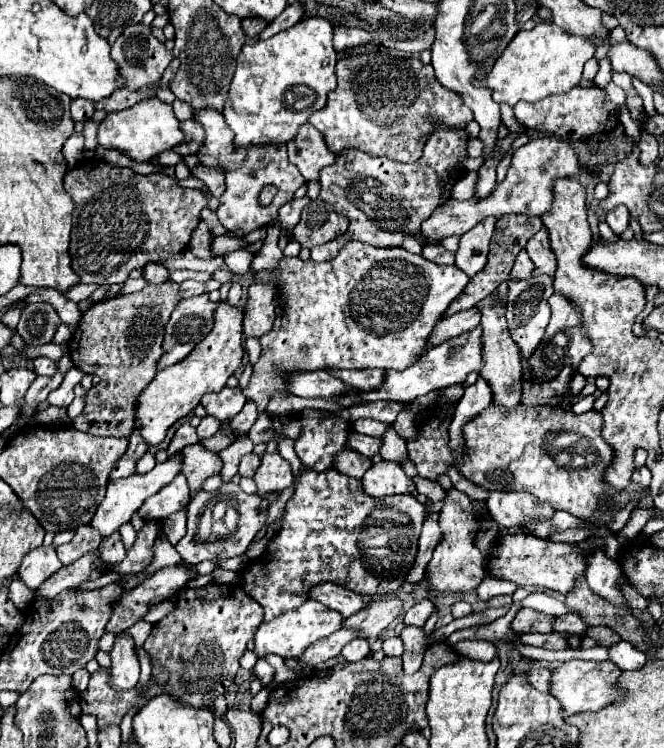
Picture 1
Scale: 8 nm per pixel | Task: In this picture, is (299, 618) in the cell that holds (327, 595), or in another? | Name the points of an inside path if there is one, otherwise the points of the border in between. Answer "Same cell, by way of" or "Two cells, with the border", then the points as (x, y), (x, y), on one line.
Two cells, with the border (305, 598), (316, 600), (323, 606), (336, 610), (346, 619)

